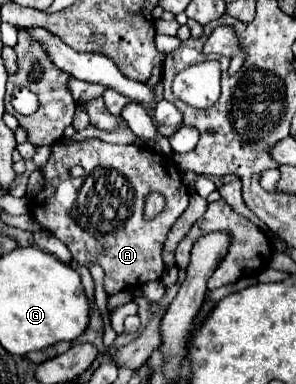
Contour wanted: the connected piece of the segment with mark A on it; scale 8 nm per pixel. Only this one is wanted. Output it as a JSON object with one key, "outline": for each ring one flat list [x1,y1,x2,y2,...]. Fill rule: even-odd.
{"outline":[[89,138,83,142,75,142,67,148,53,146,49,162,43,166,43,174,47,180,45,194,37,194,31,202,31,214,37,224,59,238,71,252,71,258,83,266,99,264,105,272,103,288,107,296,127,290,137,284,145,284,149,280,159,280,165,264,161,260,163,242,167,238,169,228,175,220,185,212,189,204,189,188,181,180,181,172,177,170,171,156,161,156,151,148,141,148,135,144,109,144,99,138],[73,166,83,166,83,174,79,178,71,176],[147,192,161,192,167,198,165,210,155,220,143,220,143,198]]}

